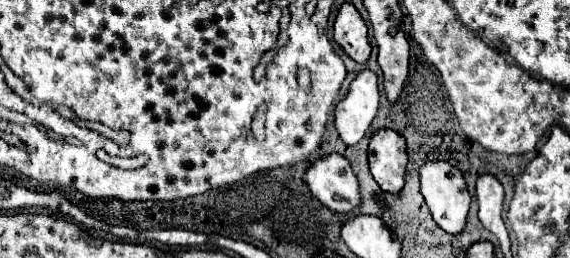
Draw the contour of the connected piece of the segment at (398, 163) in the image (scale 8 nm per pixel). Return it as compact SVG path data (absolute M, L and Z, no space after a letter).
M378 130L368 144L370 172L384 192L396 194L404 186L404 172L408 164L406 142L394 130Z

